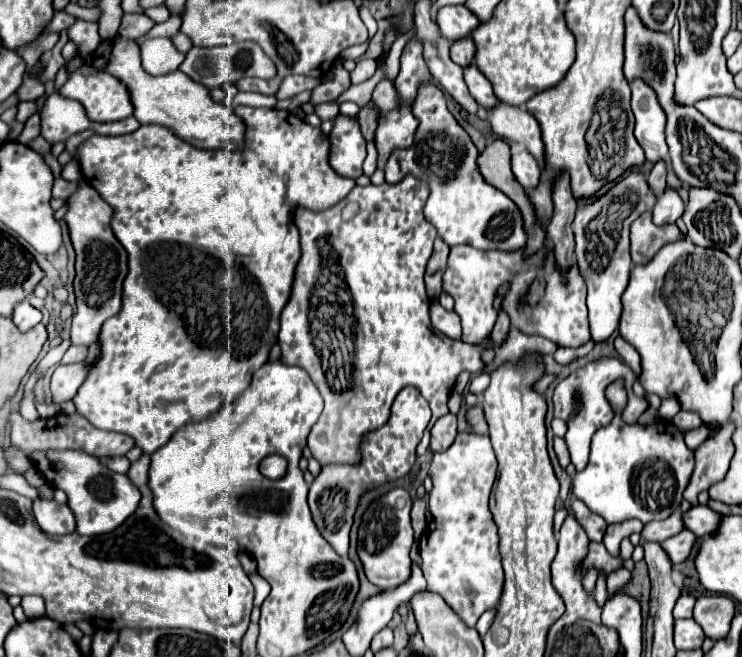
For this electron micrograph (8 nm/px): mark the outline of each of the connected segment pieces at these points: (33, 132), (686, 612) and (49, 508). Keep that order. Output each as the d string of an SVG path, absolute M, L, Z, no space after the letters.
M36 112L34 116L30 116L24 124L24 130L20 132L20 142L22 144L30 144L30 140L34 140L40 134L40 112Z
M682 594L682 596L676 600L676 606L674 606L674 618L692 618L694 602L696 602L694 596Z
M36 498L32 500L32 514L46 534L70 534L76 530L76 520L68 504Z

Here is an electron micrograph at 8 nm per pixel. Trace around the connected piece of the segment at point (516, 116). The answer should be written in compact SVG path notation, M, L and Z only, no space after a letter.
M500 102L488 108L488 114L494 134L524 144L528 152L538 160L538 164L544 164L544 144L540 138L540 126L526 108Z

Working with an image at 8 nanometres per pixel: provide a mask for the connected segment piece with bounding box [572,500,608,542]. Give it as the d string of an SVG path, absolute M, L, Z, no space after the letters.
M580 500L572 502L572 512L574 512L574 518L580 522L580 526L586 530L590 542L602 542L606 526L608 526L604 522L604 518L590 512L588 506L584 506L584 502L580 502Z

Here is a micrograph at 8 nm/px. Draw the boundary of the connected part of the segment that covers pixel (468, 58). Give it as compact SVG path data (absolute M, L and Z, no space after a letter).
M460 38L460 40L456 40L450 46L450 58L452 58L452 62L460 64L462 68L466 68L466 66L472 64L474 52L476 52L476 48L474 48L472 38Z

